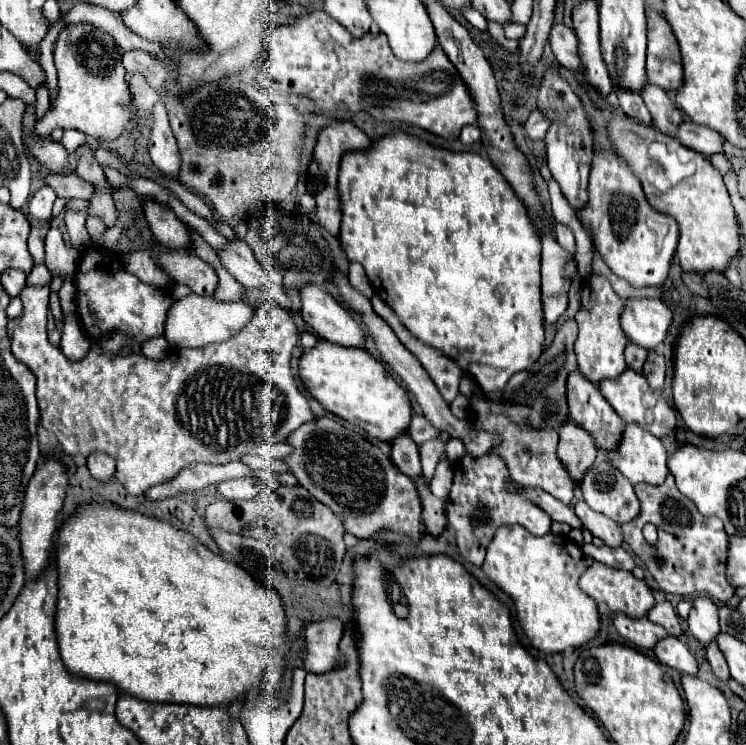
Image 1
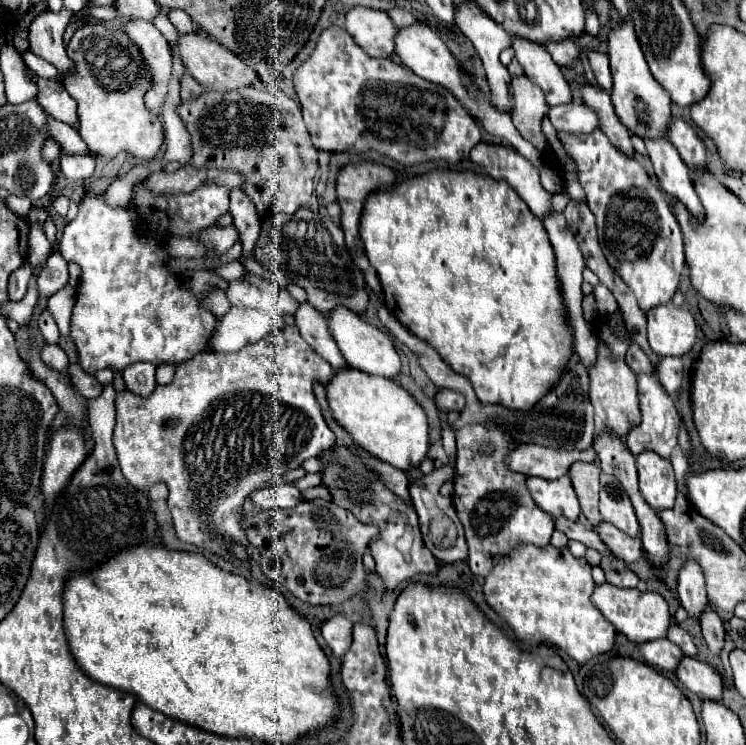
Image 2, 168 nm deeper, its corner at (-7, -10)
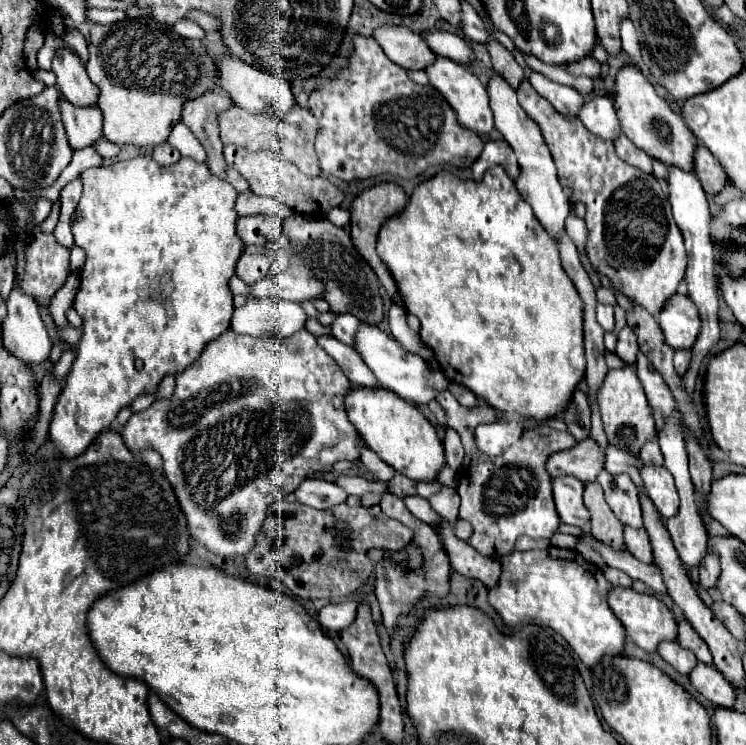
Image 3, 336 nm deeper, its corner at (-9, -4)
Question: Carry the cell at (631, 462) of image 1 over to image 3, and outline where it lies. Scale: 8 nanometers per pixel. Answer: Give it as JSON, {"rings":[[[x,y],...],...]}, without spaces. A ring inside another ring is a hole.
{"rings":[[[646,464],[640,474],[642,474],[644,486],[646,486],[646,494],[654,502],[658,512],[664,518],[674,516],[678,512],[680,500],[678,500],[678,492],[676,492],[674,478],[670,476],[670,472],[664,466]]]}

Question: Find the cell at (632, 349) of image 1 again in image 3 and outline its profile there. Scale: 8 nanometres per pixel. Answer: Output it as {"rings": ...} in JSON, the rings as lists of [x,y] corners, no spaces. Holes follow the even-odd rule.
{"rings":[[[622,328],[618,332],[618,342],[616,342],[616,354],[628,364],[628,366],[634,366],[636,362],[636,354],[638,354],[638,342],[636,342],[636,336],[632,332],[632,328]]]}

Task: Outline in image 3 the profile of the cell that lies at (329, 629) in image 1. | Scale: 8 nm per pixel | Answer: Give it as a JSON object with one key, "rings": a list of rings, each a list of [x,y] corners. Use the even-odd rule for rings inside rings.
{"rings":[[[338,602],[338,604],[326,604],[320,612],[318,612],[318,622],[322,628],[326,630],[334,630],[340,632],[344,628],[348,628],[354,618],[356,618],[356,602]]]}

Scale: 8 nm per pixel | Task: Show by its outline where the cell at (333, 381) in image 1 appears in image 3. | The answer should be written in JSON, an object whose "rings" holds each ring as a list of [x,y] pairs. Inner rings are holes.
{"rings":[[[354,388],[346,396],[346,412],[350,422],[364,438],[366,446],[374,450],[388,466],[416,482],[436,480],[442,466],[446,464],[444,446],[436,434],[436,428],[424,418],[424,414],[416,406],[406,404],[390,390]]]}

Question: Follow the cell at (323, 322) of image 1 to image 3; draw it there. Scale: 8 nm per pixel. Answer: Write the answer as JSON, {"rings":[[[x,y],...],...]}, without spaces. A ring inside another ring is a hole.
{"rings":[[[360,324],[358,334],[356,334],[356,350],[362,356],[362,360],[366,362],[366,366],[380,380],[380,384],[392,388],[402,400],[406,400],[410,404],[428,404],[430,400],[436,398],[438,392],[448,388],[448,380],[440,370],[430,372],[426,368],[426,364],[422,364],[422,358],[408,354],[392,336],[388,336],[378,326]]]}

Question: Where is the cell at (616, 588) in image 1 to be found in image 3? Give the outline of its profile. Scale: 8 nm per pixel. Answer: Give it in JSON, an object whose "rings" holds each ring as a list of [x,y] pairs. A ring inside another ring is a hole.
{"rings":[[[612,588],[608,594],[608,604],[610,604],[612,612],[618,616],[618,620],[624,624],[626,636],[646,652],[656,652],[656,648],[662,640],[678,638],[678,624],[674,620],[674,614],[656,596],[640,594],[632,588]]]}

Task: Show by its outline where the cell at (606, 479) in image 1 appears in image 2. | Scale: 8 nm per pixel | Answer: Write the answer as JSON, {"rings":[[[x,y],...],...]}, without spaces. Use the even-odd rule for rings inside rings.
{"rings":[[[606,474],[600,476],[600,514],[602,520],[614,524],[624,534],[632,538],[640,536],[640,524],[626,490],[616,478]]]}

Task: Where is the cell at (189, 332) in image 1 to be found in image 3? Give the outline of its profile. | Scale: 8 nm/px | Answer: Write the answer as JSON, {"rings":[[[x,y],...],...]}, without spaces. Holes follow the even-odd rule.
{"rings":[[[252,298],[234,310],[232,330],[256,338],[292,336],[306,326],[308,314],[300,304],[282,298]]]}

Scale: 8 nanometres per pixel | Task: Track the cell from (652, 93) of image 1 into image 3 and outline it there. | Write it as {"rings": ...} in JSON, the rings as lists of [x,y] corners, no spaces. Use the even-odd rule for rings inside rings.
{"rings":[[[700,146],[696,150],[694,174],[698,176],[706,194],[720,194],[726,188],[726,184],[730,182],[730,178],[726,176],[726,170],[722,168],[720,160],[714,154],[710,154],[704,146]]]}

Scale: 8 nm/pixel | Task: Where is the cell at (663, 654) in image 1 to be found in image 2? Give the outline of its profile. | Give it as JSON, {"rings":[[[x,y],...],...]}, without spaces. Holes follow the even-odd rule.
{"rings":[[[684,656],[680,660],[680,666],[676,668],[676,676],[690,692],[698,694],[700,698],[720,700],[720,696],[722,696],[720,672],[716,668],[712,668],[710,664]]]}

